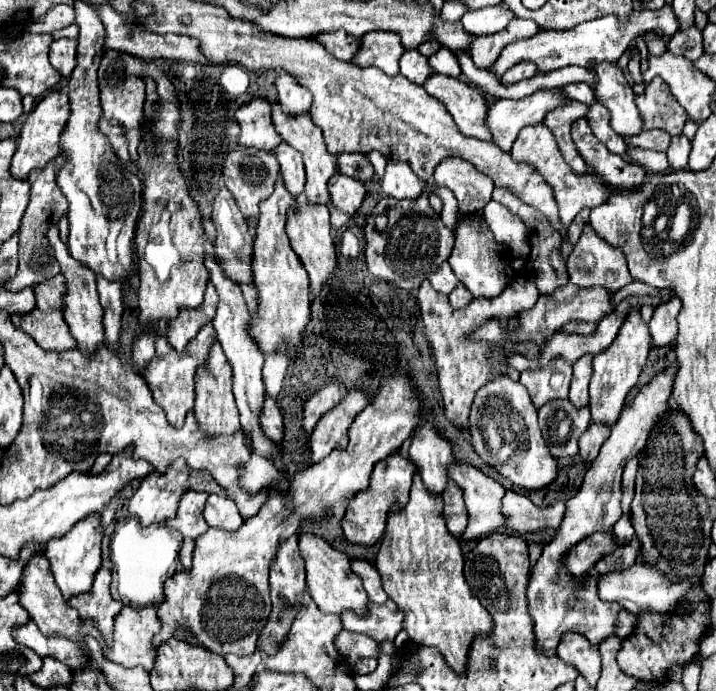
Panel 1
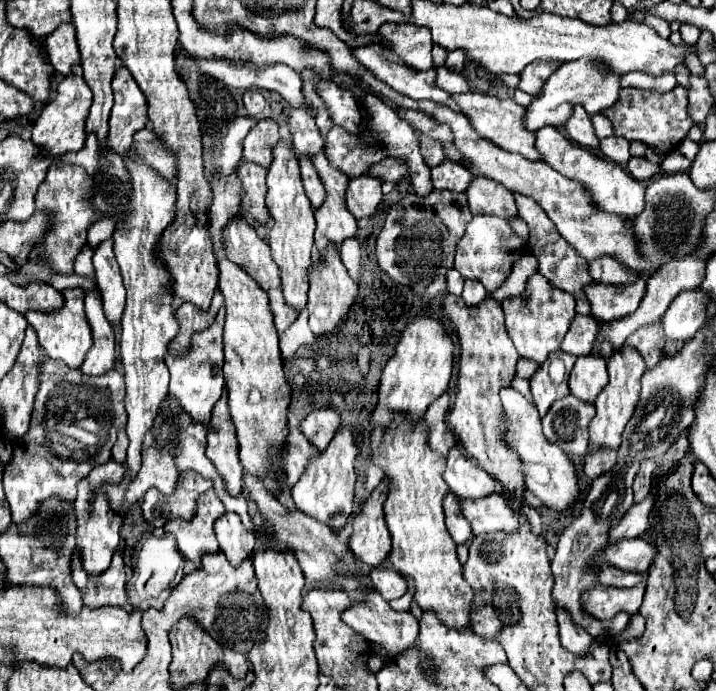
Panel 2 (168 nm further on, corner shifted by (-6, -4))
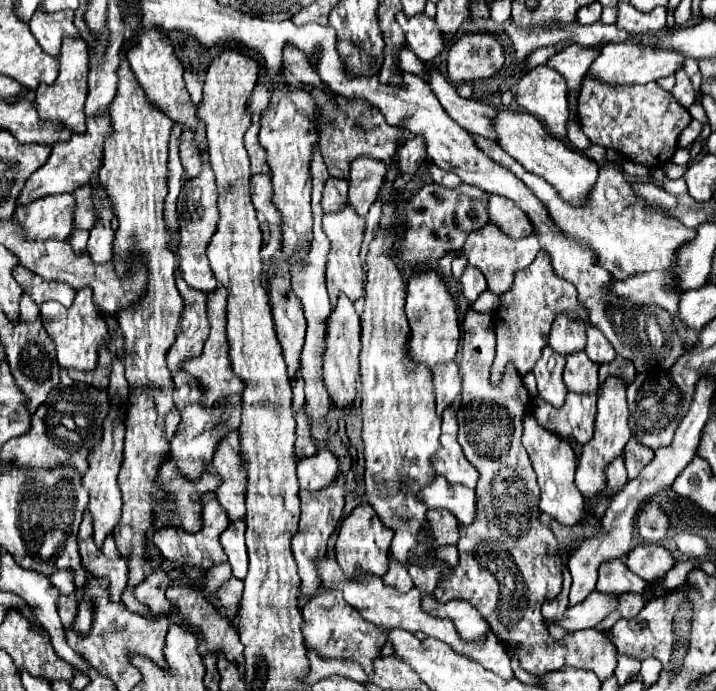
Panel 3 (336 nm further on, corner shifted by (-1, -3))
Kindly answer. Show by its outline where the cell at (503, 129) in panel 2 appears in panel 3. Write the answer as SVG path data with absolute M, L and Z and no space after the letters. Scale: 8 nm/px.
M499 111L495 119L495 131L499 133L499 145L507 151L515 161L519 161L529 173L543 177L557 193L569 201L569 205L583 205L597 183L597 163L587 155L569 149L561 139L547 133L543 123L529 115L529 113L513 113L513 111Z

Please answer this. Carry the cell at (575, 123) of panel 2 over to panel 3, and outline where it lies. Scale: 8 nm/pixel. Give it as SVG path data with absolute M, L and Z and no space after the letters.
M547 65L529 69L517 85L515 99L523 111L533 113L543 121L553 137L565 139L567 85L561 73Z

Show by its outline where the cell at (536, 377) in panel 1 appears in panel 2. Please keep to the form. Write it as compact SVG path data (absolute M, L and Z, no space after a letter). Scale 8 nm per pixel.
M548 362L542 364L536 374L530 378L530 392L532 392L532 398L534 398L534 404L540 412L540 416L544 416L548 412L548 408L552 406L554 400L558 398L564 398L570 394L568 390L568 384L562 382L562 384L552 384L550 376L548 376Z

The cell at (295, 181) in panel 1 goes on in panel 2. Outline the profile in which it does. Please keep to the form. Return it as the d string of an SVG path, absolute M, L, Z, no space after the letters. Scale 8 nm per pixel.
M298 158L298 164L300 164L300 174L302 174L302 184L304 184L306 196L310 198L312 206L318 208L324 202L324 198L326 198L324 184L320 182L316 168L310 166L310 162L306 162L306 158Z

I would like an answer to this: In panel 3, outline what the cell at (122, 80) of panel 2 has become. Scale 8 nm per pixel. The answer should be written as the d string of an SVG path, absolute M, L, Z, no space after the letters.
M105 111L105 115L101 115L97 119L86 120L87 131L84 134L73 134L69 141L55 143L47 163L41 169L37 169L37 173L33 173L33 177L29 177L25 189L17 197L17 205L29 205L31 201L41 199L45 195L69 193L69 191L75 191L81 185L89 185L91 177L97 175L97 171L101 167L103 143L109 137L109 131L111 131L111 123L109 121L111 121L109 119L109 111Z

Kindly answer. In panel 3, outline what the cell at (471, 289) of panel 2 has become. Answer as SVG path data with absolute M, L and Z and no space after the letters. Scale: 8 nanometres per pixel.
M467 265L467 269L463 271L461 285L463 285L463 295L469 303L473 303L487 289L487 281L485 281L483 273L473 265Z

